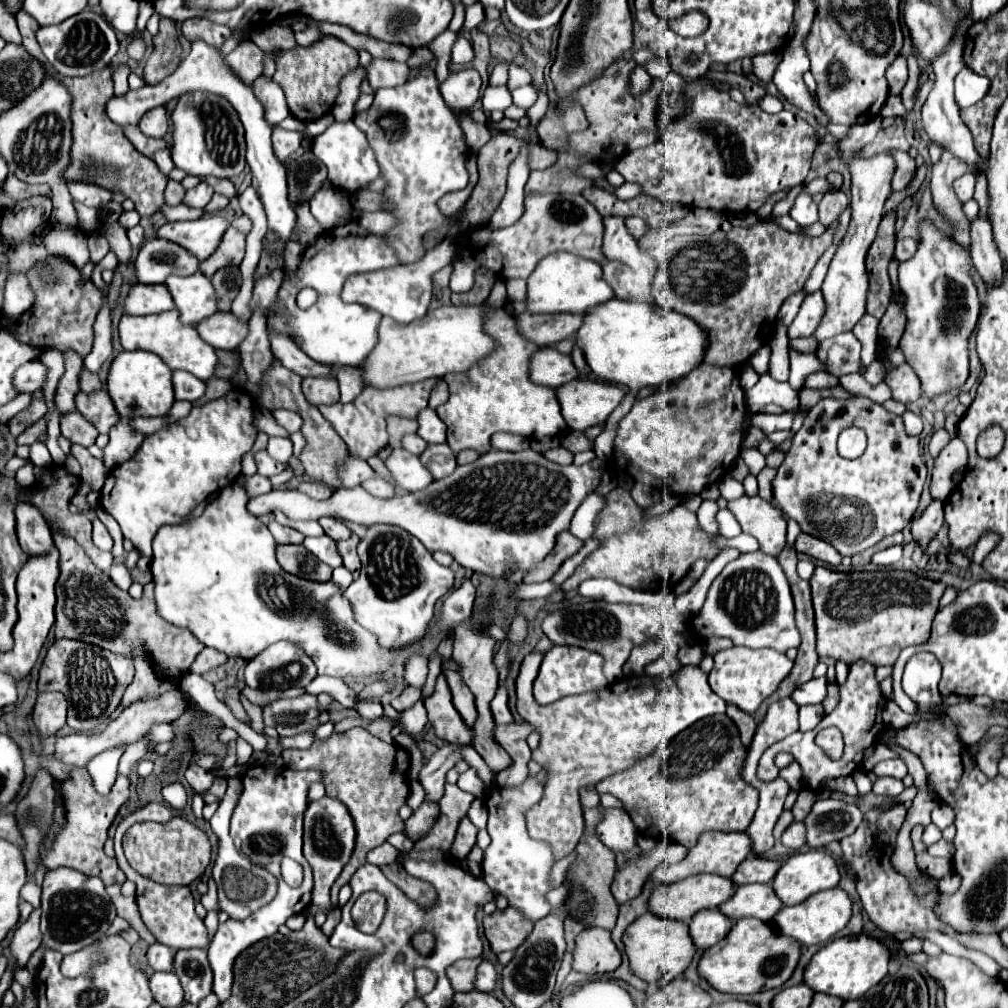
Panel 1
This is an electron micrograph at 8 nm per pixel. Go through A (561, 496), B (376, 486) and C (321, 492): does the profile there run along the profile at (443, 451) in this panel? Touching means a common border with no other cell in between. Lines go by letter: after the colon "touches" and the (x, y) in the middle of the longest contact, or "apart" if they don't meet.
A: touches (448, 475)
B: apart
C: apart

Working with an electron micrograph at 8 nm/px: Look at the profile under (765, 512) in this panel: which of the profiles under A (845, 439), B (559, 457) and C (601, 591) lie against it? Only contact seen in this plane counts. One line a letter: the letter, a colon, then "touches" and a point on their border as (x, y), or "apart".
A: apart
B: apart
C: apart

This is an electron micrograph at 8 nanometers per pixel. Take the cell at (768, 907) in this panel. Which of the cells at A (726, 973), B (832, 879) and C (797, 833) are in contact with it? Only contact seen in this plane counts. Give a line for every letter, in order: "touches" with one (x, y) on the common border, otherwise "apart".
A: touches (753, 917)
B: touches (776, 895)
C: apart

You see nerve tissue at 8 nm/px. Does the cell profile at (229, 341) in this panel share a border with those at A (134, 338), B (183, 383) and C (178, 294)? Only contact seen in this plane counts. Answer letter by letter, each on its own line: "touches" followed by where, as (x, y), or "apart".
A: touches (202, 339)
B: apart
C: touches (206, 317)

